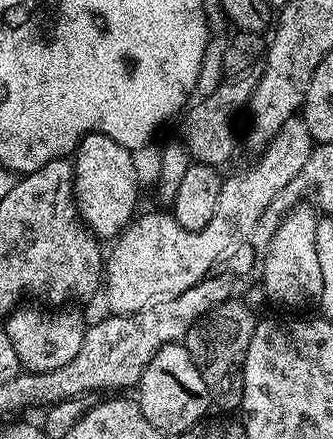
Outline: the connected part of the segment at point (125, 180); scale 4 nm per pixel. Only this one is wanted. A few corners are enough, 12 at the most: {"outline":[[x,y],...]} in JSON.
{"outline":[[108,134],[78,143],[74,201],[117,237],[138,204],[135,153]]}

